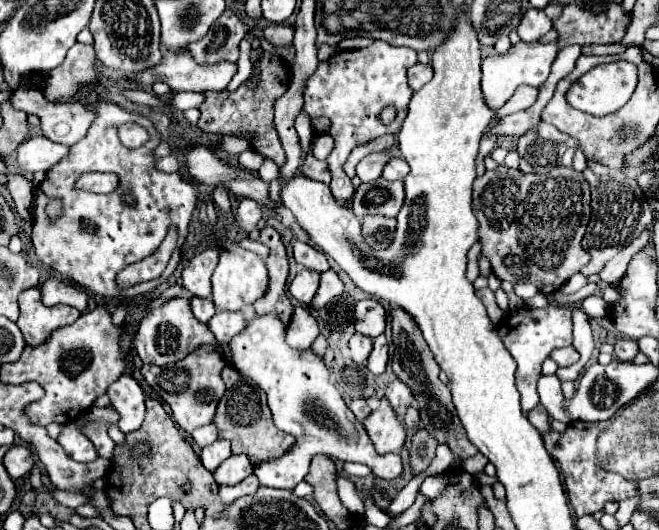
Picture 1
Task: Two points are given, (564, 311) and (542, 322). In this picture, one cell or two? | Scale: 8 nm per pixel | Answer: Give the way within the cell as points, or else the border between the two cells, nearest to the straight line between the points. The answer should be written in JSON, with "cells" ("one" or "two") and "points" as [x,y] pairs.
{"cells":"one","points":[[553,319]]}

